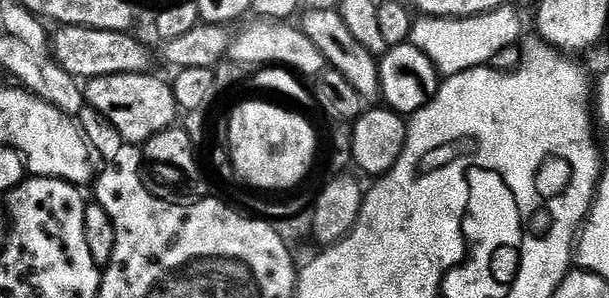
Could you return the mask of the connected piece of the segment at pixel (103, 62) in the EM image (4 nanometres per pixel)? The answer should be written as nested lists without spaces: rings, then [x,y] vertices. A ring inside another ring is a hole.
[[[62,26],[51,39],[51,53],[67,74],[88,81],[99,76],[146,74],[149,53],[135,35],[81,26]]]

